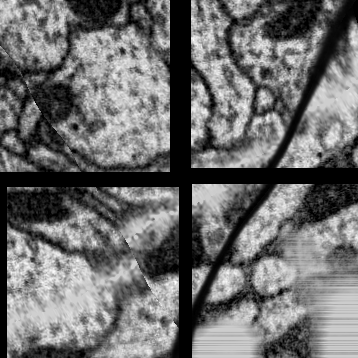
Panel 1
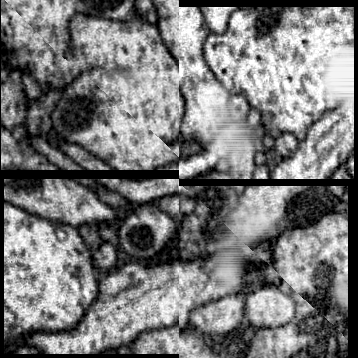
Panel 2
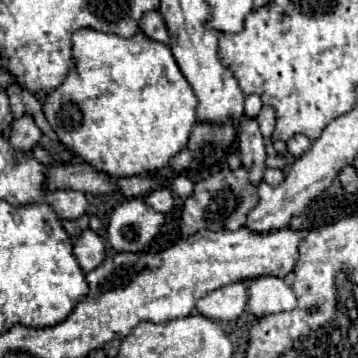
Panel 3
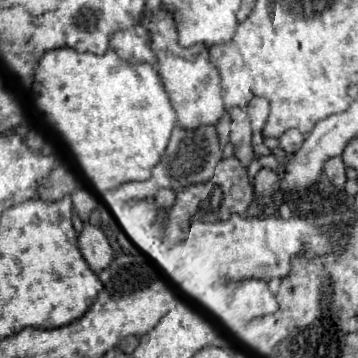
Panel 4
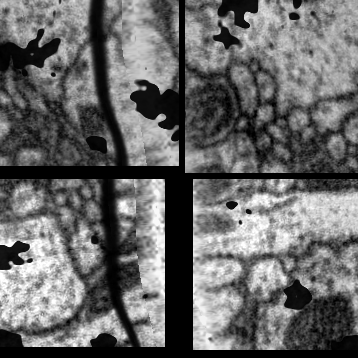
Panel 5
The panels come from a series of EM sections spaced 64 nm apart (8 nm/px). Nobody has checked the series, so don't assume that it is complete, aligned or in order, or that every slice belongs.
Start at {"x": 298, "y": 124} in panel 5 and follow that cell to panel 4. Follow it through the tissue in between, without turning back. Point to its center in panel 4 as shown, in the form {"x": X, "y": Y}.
{"x": 291, "y": 141}

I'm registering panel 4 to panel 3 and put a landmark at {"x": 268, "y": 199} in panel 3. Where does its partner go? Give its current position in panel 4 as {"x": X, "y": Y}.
{"x": 258, "y": 195}

